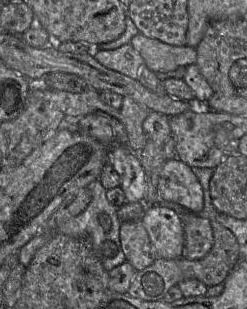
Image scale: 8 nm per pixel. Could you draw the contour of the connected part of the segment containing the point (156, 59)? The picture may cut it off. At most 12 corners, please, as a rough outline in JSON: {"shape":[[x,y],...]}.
{"shape":[[140,32],[129,44],[154,73],[196,63],[196,49]]}

